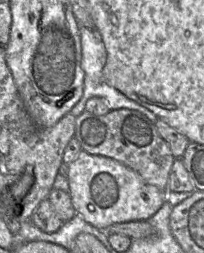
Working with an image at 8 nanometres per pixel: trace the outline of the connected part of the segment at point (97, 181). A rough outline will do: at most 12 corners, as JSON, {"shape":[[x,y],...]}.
{"shape":[[83,150],[68,164],[77,214],[99,230],[147,220],[167,191]]}

